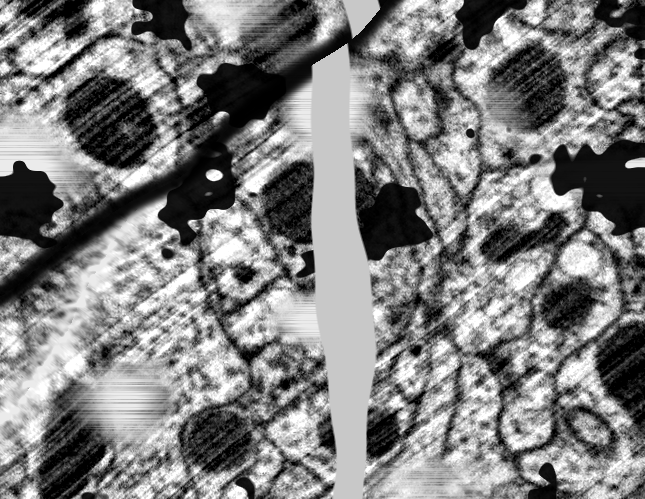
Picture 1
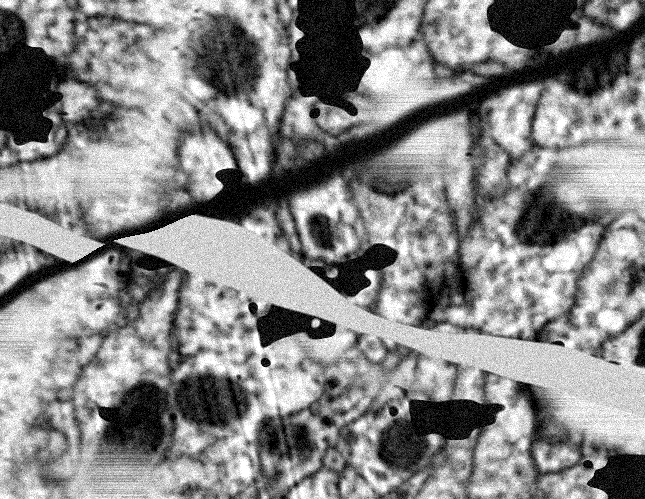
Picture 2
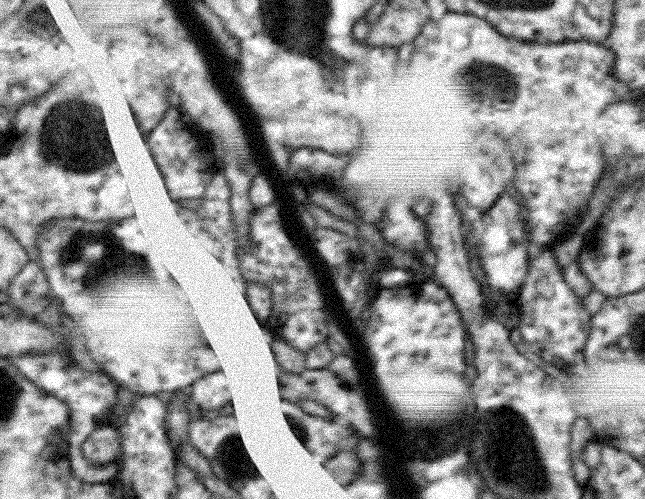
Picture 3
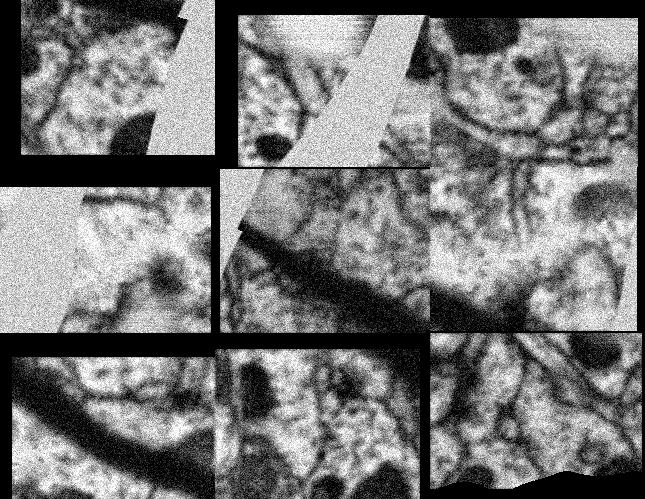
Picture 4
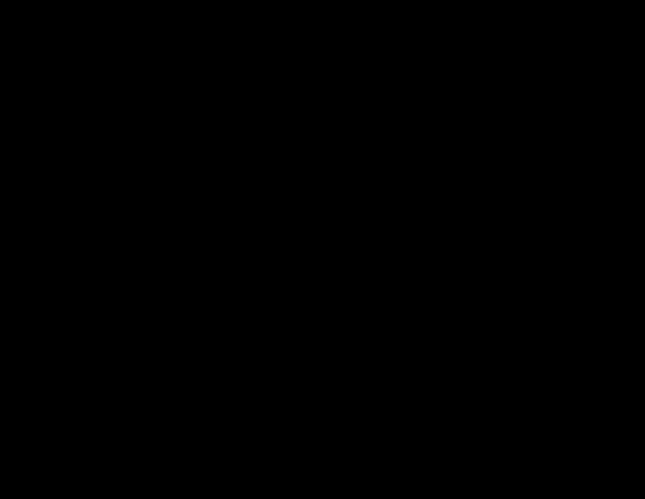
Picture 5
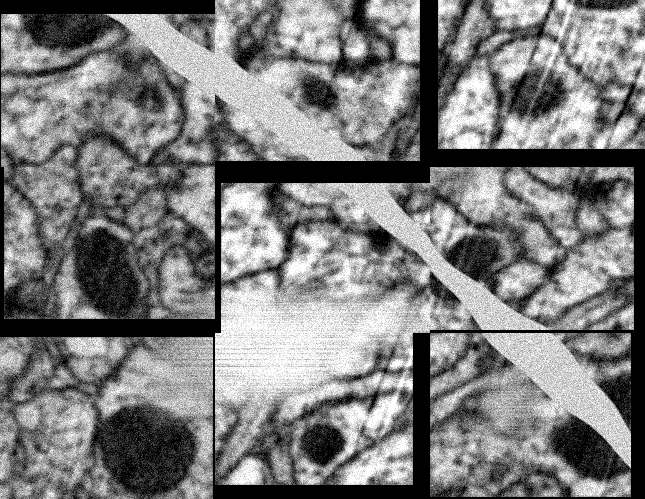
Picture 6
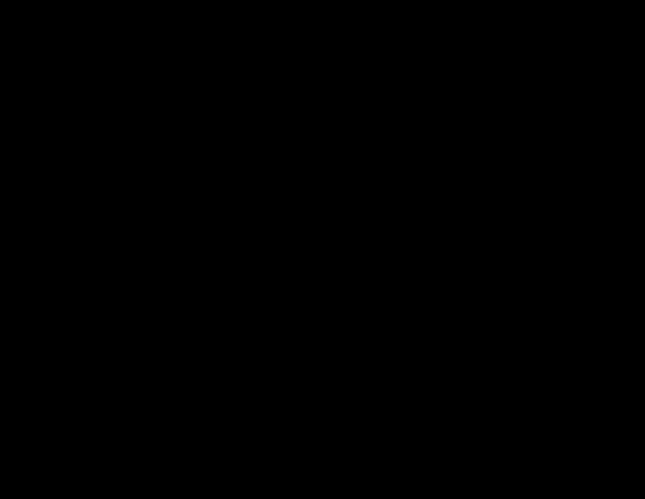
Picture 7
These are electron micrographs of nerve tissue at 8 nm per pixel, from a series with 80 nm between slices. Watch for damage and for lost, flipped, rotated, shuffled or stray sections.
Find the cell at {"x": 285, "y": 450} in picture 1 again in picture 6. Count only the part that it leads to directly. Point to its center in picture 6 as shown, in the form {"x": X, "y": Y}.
{"x": 329, "y": 436}

